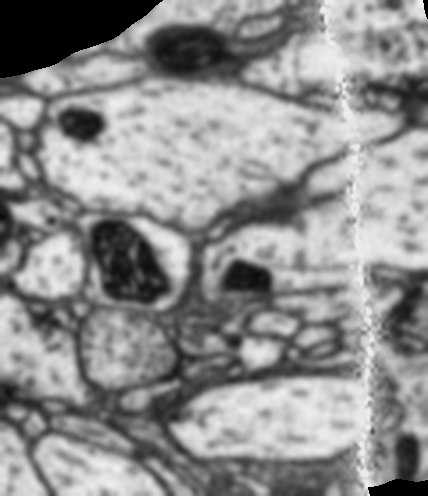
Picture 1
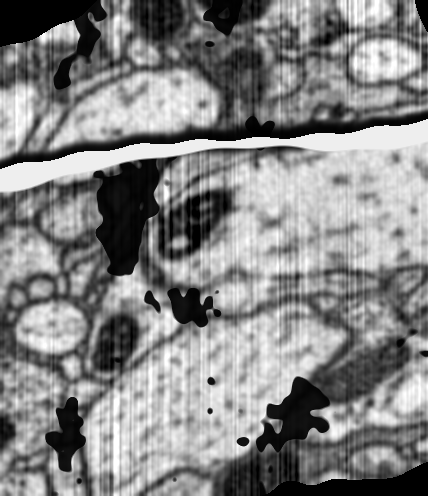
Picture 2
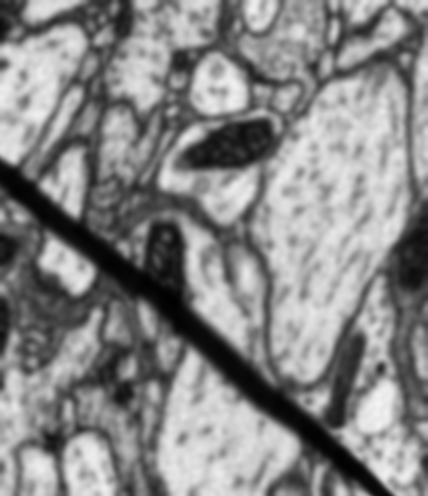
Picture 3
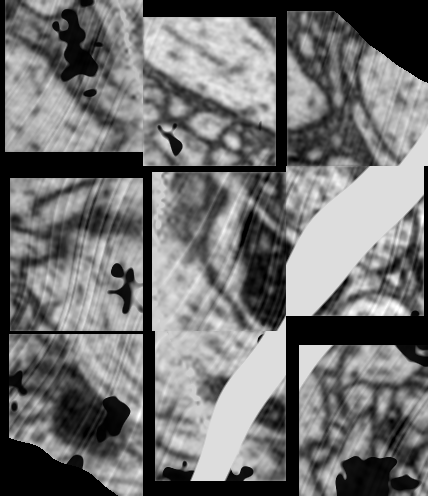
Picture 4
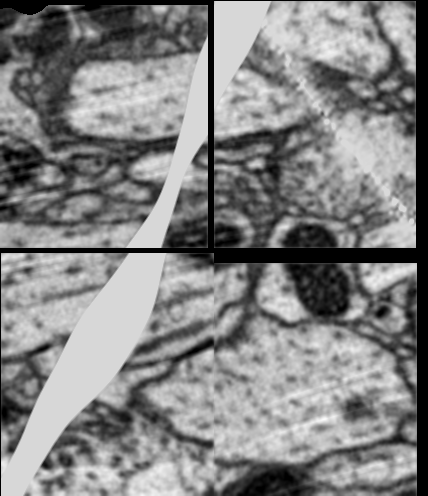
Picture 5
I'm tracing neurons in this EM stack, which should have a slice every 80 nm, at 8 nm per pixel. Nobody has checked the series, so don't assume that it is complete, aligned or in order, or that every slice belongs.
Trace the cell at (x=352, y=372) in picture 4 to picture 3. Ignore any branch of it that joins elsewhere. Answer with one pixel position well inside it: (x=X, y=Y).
(x=219, y=89)

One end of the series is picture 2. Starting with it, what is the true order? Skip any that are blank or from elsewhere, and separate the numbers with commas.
2, 3, 5, 1, 4

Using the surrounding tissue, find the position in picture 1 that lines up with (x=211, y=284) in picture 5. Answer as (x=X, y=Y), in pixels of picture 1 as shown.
(x=243, y=245)

